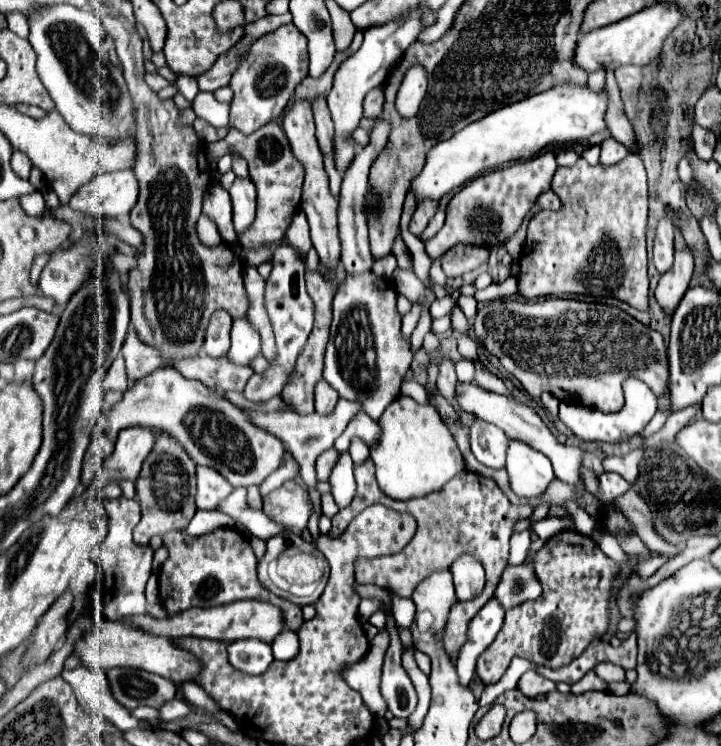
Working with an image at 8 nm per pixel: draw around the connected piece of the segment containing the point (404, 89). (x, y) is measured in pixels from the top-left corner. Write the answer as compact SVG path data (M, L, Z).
M414 65L406 73L404 83L402 83L402 87L398 91L398 97L396 97L396 107L398 107L400 115L404 115L404 117L416 115L416 111L419 111L427 89L427 73L424 73L424 69L420 69L420 65L418 67Z

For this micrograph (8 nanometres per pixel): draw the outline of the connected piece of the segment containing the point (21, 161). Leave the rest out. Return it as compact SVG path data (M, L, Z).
M14 151L14 155L12 155L12 169L14 169L14 173L16 173L18 177L28 179L30 169L32 169L32 163L28 161L28 157L24 157L24 153Z

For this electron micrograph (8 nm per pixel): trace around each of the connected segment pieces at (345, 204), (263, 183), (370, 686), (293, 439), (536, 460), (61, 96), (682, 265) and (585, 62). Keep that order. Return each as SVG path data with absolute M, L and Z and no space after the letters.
M378 119L374 123L374 129L370 131L370 143L356 153L352 159L352 165L342 173L342 189L340 189L340 201L338 201L338 235L342 243L342 263L348 273L362 273L364 269L372 269L374 257L368 249L368 227L366 227L366 211L364 211L364 197L368 193L368 171L378 153L386 147L388 135L392 131L392 125L388 121Z
M268 123L262 129L258 129L252 135L244 135L238 129L230 129L228 135L216 143L206 145L208 164L211 170L217 171L217 162L226 153L238 153L248 161L250 177L258 189L258 209L254 223L238 235L238 241L242 247L248 249L258 249L264 243L272 243L284 237L292 215L300 209L300 193L302 193L302 183L304 183L304 169L292 157L288 139L284 137L284 131L278 123Z
M378 633L372 639L372 647L368 649L368 653L342 673L346 683L362 695L362 701L374 713L374 717L384 717L388 709L384 705L384 697L380 697L380 681L386 649L388 649L388 633Z
M340 399L338 405L336 405L336 411L328 417L322 417L318 413L312 413L312 415L298 415L298 413L266 413L266 415L260 415L260 413L250 413L252 415L252 421L256 421L256 425L260 425L262 429L268 429L272 435L276 435L278 439L282 439L286 443L286 447L290 449L292 457L300 463L300 475L308 487L308 493L310 493L310 499L314 501L316 507L320 507L320 493L316 489L316 467L314 467L314 461L316 457L330 449L334 439L344 431L344 425L348 425L348 421L360 411L360 405L352 403L352 401L344 401Z
M510 441L506 471L510 489L518 497L540 497L556 477L546 477L544 457L522 441Z
M42 5L34 9L28 19L30 35L28 41L36 51L36 71L48 93L52 95L56 109L62 113L66 123L78 133L86 135L104 135L104 137L128 137L134 133L134 109L130 101L130 93L124 81L124 75L118 67L114 67L108 59L104 47L104 25L102 21L90 13L76 9L72 5Z
M676 251L676 259L674 259L672 269L660 277L658 287L654 291L654 297L664 313L672 315L674 309L678 307L680 299L684 297L684 293L688 289L692 269L694 269L692 253L690 251Z
M648 5L640 13L634 13L632 17L626 17L616 25L608 25L604 29L594 29L592 33L580 35L576 41L572 63L586 73L598 71L602 67L606 71L614 71L618 65L648 65L652 59L656 59L656 55L660 55L666 35L672 33L672 29L680 23L680 17L682 13L674 5Z

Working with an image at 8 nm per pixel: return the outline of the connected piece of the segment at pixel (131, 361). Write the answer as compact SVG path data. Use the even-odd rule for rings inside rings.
M134 327L128 329L126 341L122 345L122 355L126 359L126 371L128 371L130 381L138 381L140 377L152 373L154 369L164 367L164 361L160 359L156 349L144 345L138 339L138 333L134 331Z

